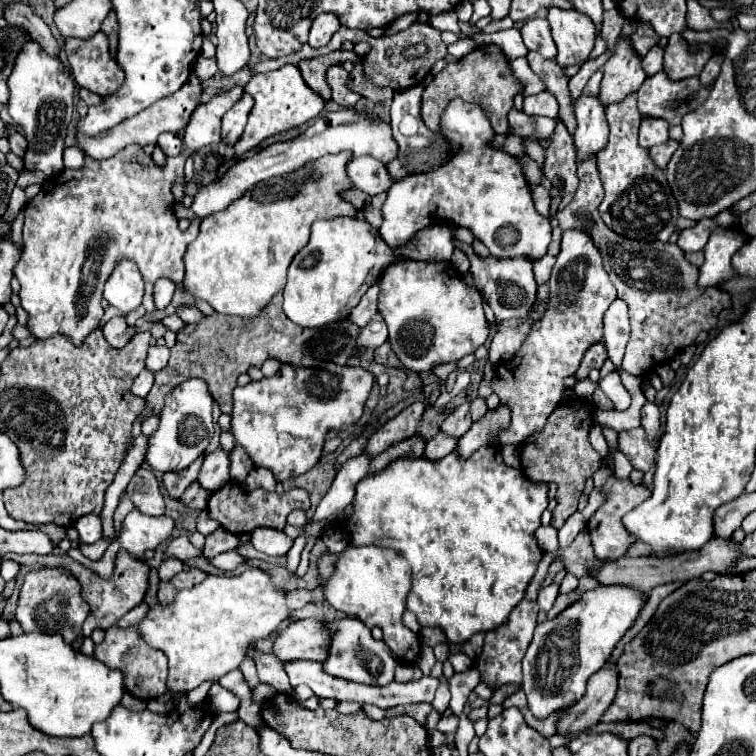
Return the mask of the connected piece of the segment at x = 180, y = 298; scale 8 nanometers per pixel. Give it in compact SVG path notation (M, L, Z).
M182 283L181 286L177 286L171 304L174 307L178 307L183 304L194 305L195 301L191 296L189 296L189 294L187 294L187 292L185 292L185 288Z

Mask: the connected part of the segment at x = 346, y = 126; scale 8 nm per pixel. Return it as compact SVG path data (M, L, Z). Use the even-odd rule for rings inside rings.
M341 108L337 112L323 112L303 134L295 136L293 140L287 142L275 142L267 148L261 148L257 154L239 160L235 166L231 166L227 170L227 174L219 180L213 182L209 186L201 186L191 208L199 218L205 218L213 212L219 212L223 208L227 208L233 200L237 200L245 190L249 190L251 186L255 186L261 180L269 180L275 176L283 176L289 174L293 170L299 170L301 166L305 166L307 162L313 162L325 154L337 154L349 150L353 154L353 158L357 156L373 156L377 160L381 160L383 164L389 164L393 158L397 158L397 142L393 142L393 134L391 134L391 126L389 122L377 118L377 120L369 120L367 112L363 110L355 110L355 108Z

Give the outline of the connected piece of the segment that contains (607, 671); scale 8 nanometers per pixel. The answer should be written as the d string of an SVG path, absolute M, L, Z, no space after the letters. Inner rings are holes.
M605 664L597 674L593 674L587 682L587 690L583 694L583 698L579 702L575 702L573 706L567 708L567 716L563 716L563 710L557 710L559 720L557 720L557 734L581 734L587 732L589 728L597 726L601 722L603 712L609 708L609 704L613 702L617 692L617 668Z

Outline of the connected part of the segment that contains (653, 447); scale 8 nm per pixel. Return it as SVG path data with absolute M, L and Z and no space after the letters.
M639 426L629 432L619 432L619 450L629 458L635 470L641 470L643 474L649 472L649 468L655 462L655 452L659 446L659 438L649 438L645 434L645 428Z

